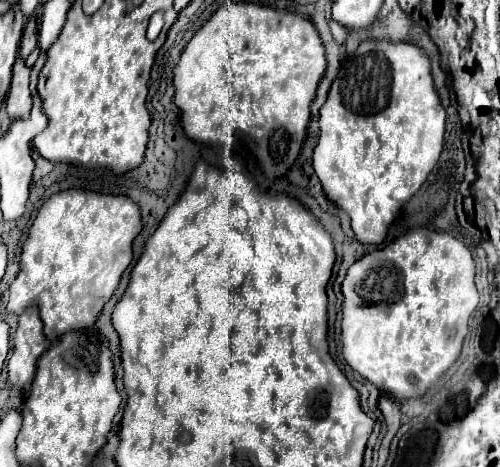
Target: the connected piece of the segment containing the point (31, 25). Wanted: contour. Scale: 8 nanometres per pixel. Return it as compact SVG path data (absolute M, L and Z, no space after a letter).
M31 16L25 24L25 30L23 30L23 40L21 40L21 54L23 58L29 56L29 52L37 46L37 26L39 26L39 18L37 16Z

